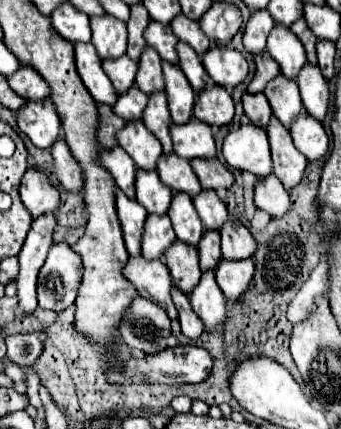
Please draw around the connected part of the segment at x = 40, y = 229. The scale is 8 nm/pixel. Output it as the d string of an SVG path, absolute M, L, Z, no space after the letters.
M47 214L47 216L39 216L33 220L31 230L25 238L25 244L19 252L19 264L21 264L21 272L17 278L17 286L19 286L19 308L23 314L29 314L37 308L37 274L39 268L43 266L49 248L53 246L53 228L55 228L57 220L55 214Z

